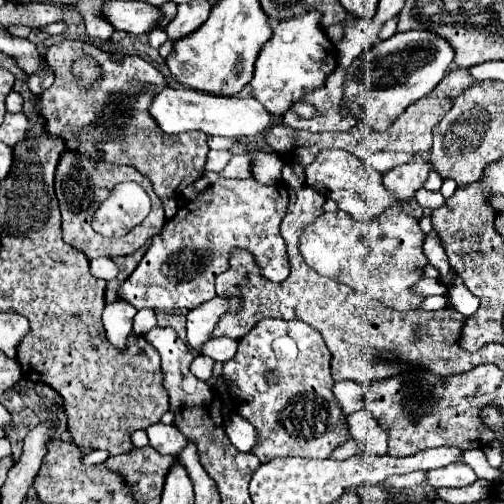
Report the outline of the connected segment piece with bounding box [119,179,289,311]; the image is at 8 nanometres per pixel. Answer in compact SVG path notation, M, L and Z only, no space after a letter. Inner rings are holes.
M219 179L215 185L205 189L195 201L185 203L177 211L177 215L165 223L161 233L153 237L153 243L143 255L137 269L129 275L129 279L125 279L125 283L121 283L119 299L131 303L135 309L195 309L197 305L217 295L215 277L227 269L227 255L233 247L249 249L261 265L263 277L271 281L285 281L285 277L289 277L289 255L279 227L287 213L287 205L289 191L285 189L285 185L261 185L255 179Z

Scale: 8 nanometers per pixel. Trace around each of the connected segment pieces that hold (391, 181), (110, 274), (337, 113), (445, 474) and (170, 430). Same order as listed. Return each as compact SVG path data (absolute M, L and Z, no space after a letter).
M415 155L411 163L399 165L383 175L383 185L397 197L397 201L409 201L427 181L429 161L421 155Z
M99 257L99 259L91 261L91 269L89 271L91 271L93 277L109 281L109 279L113 279L117 275L117 265L109 257Z
M337 67L321 89L303 96L300 101L312 104L318 109L315 119L301 119L293 113L283 115L283 125L291 129L305 129L305 131L347 131L357 121L353 117L341 115L341 101L343 101L344 81L346 70Z
M453 463L441 469L427 471L425 483L431 487L467 487L477 481L475 471L465 463Z
M155 423L147 429L147 435L149 435L149 445L159 451L161 455L179 455L185 445L187 445L187 439L183 437L183 433L175 427L175 425L165 425L165 423Z

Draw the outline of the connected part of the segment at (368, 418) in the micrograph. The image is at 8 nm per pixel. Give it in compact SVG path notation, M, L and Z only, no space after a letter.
M367 409L347 415L347 427L351 439L357 441L359 453L371 455L385 455L387 453L387 433L379 427Z

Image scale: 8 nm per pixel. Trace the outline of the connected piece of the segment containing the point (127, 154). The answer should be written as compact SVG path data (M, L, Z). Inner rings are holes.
M61 39L57 43L53 43L51 47L47 47L45 53L47 63L53 67L55 71L55 83L41 93L39 99L39 111L43 113L45 121L47 121L47 131L51 135L57 135L65 141L65 147L85 159L103 159L115 165L131 165L135 167L139 173L143 173L145 177L151 179L155 193L161 199L167 197L181 197L181 191L195 183L203 171L205 171L205 155L209 151L207 147L207 135L205 133L179 133L179 135L169 135L169 133L161 133L161 129L157 129L157 123L153 121L153 117L149 117L149 101L153 101L153 93L161 93L161 89L167 89L167 79L165 75L147 59L139 57L139 55L119 55L113 51L103 51L99 47L95 47L93 43L85 43L85 41L77 41L77 39ZM79 55L91 55L93 59L97 59L103 65L103 83L97 85L95 89L91 89L89 93L81 93L77 87L75 77L71 75L71 65Z

